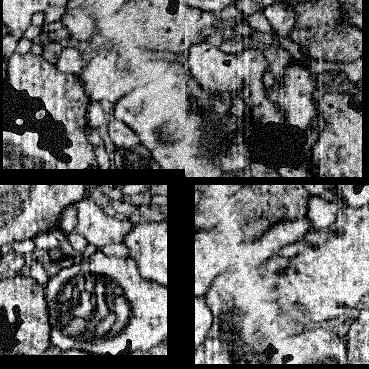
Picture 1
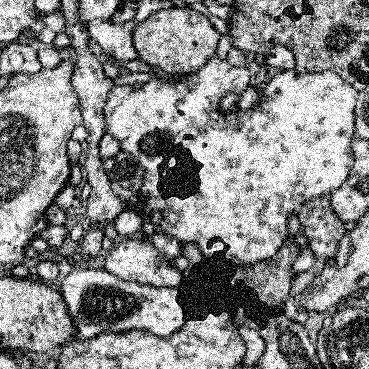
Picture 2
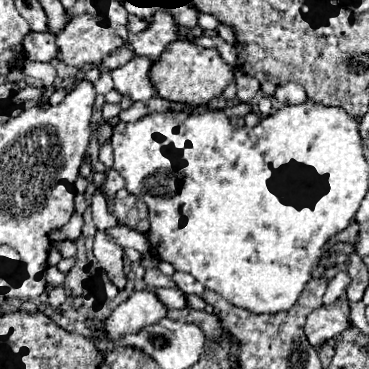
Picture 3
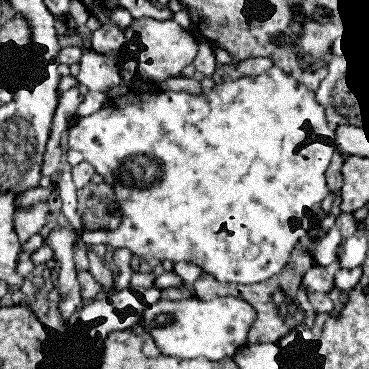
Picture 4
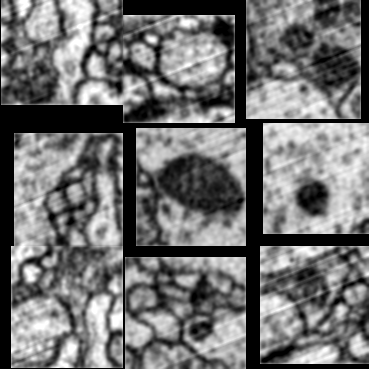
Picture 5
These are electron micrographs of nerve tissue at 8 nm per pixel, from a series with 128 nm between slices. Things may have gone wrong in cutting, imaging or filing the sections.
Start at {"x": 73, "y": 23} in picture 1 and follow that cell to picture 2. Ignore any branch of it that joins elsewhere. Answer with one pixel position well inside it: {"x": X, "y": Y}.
{"x": 48, "y": 0}

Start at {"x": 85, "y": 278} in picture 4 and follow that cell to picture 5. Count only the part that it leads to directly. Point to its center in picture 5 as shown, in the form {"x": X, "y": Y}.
{"x": 117, "y": 285}

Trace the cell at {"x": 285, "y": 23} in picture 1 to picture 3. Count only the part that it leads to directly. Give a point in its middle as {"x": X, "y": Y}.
{"x": 292, "y": 93}

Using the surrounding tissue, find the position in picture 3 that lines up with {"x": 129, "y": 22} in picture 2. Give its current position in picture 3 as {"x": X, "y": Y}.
{"x": 137, "y": 54}

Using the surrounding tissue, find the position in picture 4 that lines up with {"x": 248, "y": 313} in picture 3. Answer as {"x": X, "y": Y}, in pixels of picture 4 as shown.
{"x": 233, "y": 283}

